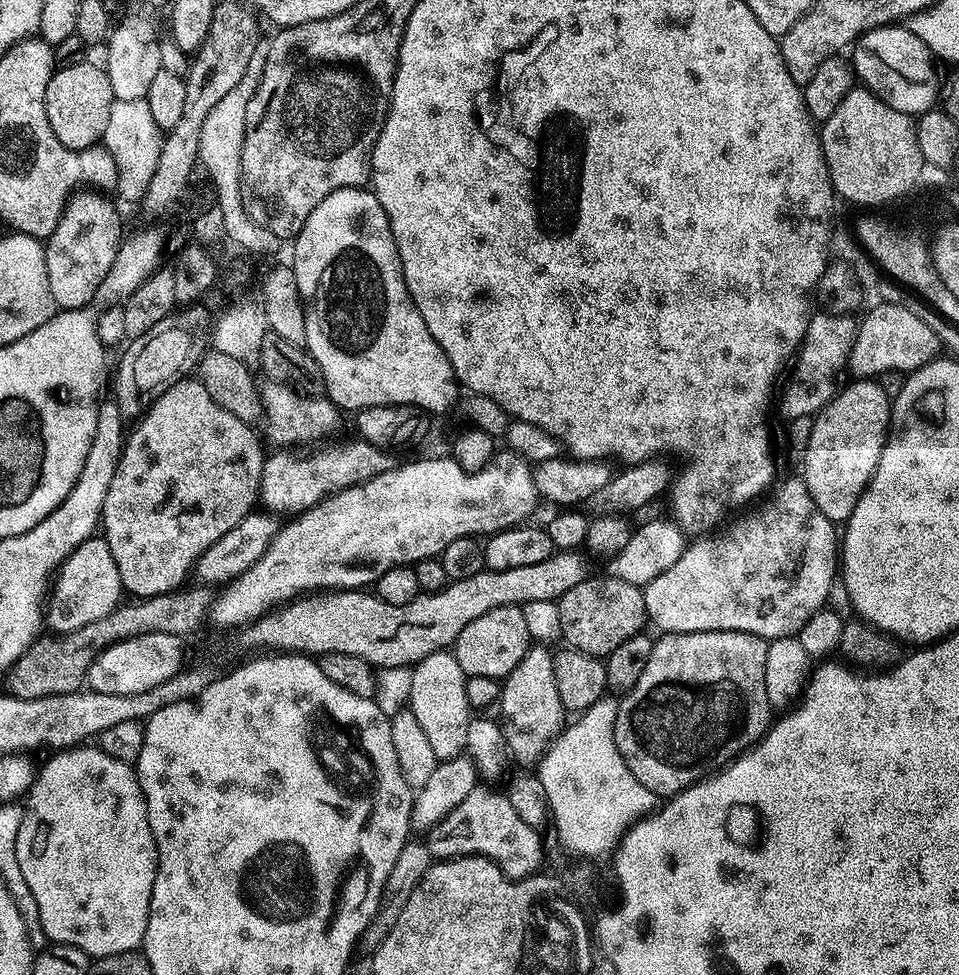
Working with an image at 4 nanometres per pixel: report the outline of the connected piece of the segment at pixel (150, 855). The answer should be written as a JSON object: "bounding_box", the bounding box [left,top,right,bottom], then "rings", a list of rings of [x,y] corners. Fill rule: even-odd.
{"bounding_box":[18,746,156,958],"rings":[[[98,746],[66,748],[49,756],[52,757],[44,765],[39,765],[36,779],[32,781],[32,787],[26,793],[24,817],[18,830],[18,866],[22,870],[22,878],[26,878],[26,886],[30,886],[30,894],[34,894],[34,902],[38,902],[42,930],[48,935],[51,943],[74,946],[85,952],[89,958],[135,952],[144,942],[146,922],[150,914],[150,894],[154,890],[156,877],[156,843],[150,830],[146,798],[140,789],[135,767],[118,762],[118,758],[110,758],[110,754],[106,754]]]}

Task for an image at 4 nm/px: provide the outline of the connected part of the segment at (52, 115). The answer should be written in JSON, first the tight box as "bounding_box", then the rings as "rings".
{"bounding_box":[46,62,116,153],"rings":[[[91,62],[78,66],[56,68],[50,78],[50,86],[46,86],[46,118],[50,118],[50,130],[71,152],[83,153],[84,148],[92,148],[101,143],[106,134],[106,122],[110,119],[110,106],[116,101],[114,90],[110,86],[110,78],[103,67],[100,68]]]}

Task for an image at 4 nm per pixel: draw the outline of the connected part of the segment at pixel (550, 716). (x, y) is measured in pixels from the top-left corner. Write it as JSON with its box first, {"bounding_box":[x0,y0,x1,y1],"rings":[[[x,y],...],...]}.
{"bounding_box":[498,647,566,766],"rings":[[[529,647],[522,662],[518,662],[512,673],[502,680],[498,701],[498,709],[505,720],[502,735],[511,759],[517,760],[520,766],[535,765],[566,724],[562,698],[558,698],[558,682],[554,682],[552,657],[553,653],[547,647]]]}

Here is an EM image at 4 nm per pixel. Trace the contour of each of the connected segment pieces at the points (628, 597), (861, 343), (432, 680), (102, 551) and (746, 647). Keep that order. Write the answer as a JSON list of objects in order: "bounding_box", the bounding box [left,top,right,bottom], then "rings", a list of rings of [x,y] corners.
[{"bounding_box":[558,574,649,658],"rings":[[[613,574],[589,575],[588,579],[578,582],[578,586],[566,590],[558,603],[563,643],[597,658],[608,657],[622,646],[622,642],[626,642],[626,638],[641,635],[645,631],[644,624],[649,623],[643,587],[624,582]]]},{"bounding_box":[848,304,940,378],"rings":[[[876,304],[868,313],[863,313],[864,321],[859,321],[856,337],[852,343],[852,353],[848,355],[848,368],[856,378],[877,378],[883,371],[896,370],[905,374],[937,359],[940,340],[936,332],[916,312],[911,312],[904,304]]]},{"bounding_box":[408,650,474,761],"rings":[[[448,650],[430,654],[412,668],[408,704],[414,718],[418,718],[418,726],[422,726],[426,733],[437,761],[454,759],[468,748],[468,733],[474,724],[474,712],[468,706],[465,679],[462,666],[458,666],[455,655]]]},{"bounding_box":[54,538,122,624],"rings":[[[93,538],[79,544],[60,565],[54,580],[54,592],[55,588],[57,602],[64,608],[76,608],[80,624],[98,622],[98,618],[106,618],[106,614],[114,611],[121,603],[122,589],[118,566],[114,566],[114,554],[110,554],[107,542]]]},{"bounding_box":[614,632,774,798],"rings":[[[669,632],[659,638],[661,640],[657,639],[653,643],[650,662],[646,662],[642,678],[638,678],[638,682],[634,682],[634,686],[623,693],[619,701],[614,722],[614,738],[626,766],[630,766],[630,774],[634,774],[634,778],[638,778],[638,782],[642,782],[646,790],[650,790],[657,798],[675,798],[692,784],[699,784],[705,776],[713,775],[733,763],[768,732],[774,720],[774,705],[766,698],[766,650],[769,641],[749,632]]]}]

